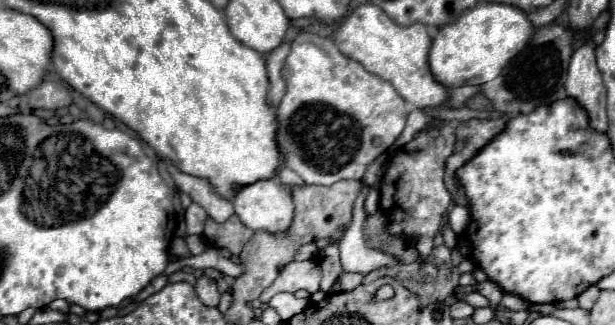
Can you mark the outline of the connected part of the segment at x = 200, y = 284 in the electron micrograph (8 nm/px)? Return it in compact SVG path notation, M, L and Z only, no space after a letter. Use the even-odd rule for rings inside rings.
M200 276L194 288L196 288L196 294L198 294L198 298L202 300L204 306L210 306L210 308L218 306L218 302L220 302L220 292L218 292L216 282L214 282L212 278Z

